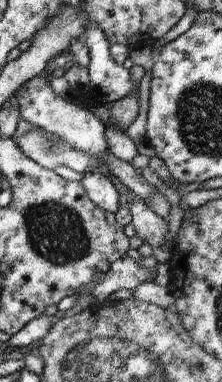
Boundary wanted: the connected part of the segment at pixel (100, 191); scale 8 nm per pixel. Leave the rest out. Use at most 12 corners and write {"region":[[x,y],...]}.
{"region":[[94,170],[81,184],[92,202],[115,213],[119,194],[110,177]]}

